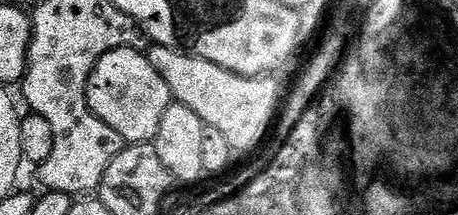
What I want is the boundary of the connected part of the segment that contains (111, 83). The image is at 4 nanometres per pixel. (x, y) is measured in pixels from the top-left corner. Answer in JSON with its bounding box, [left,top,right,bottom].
[86,48,172,144]

